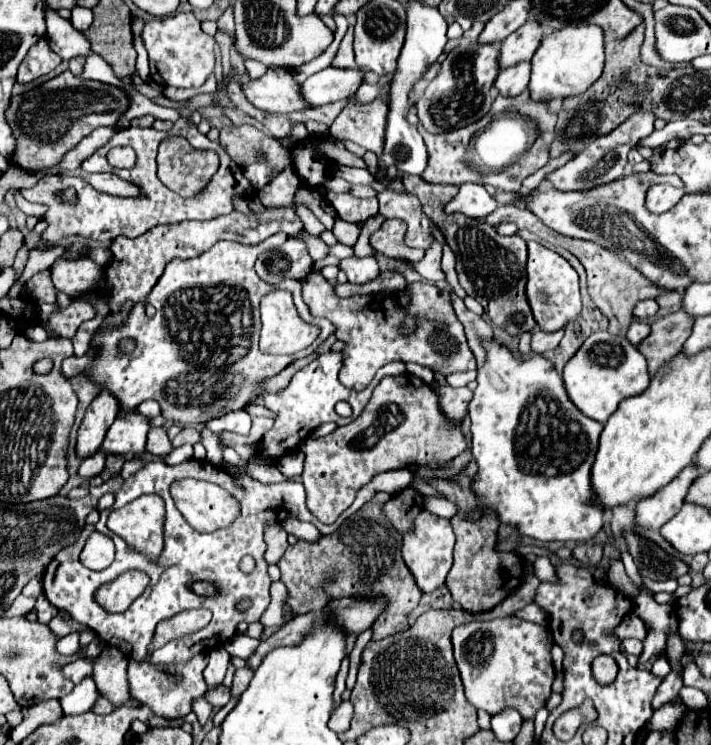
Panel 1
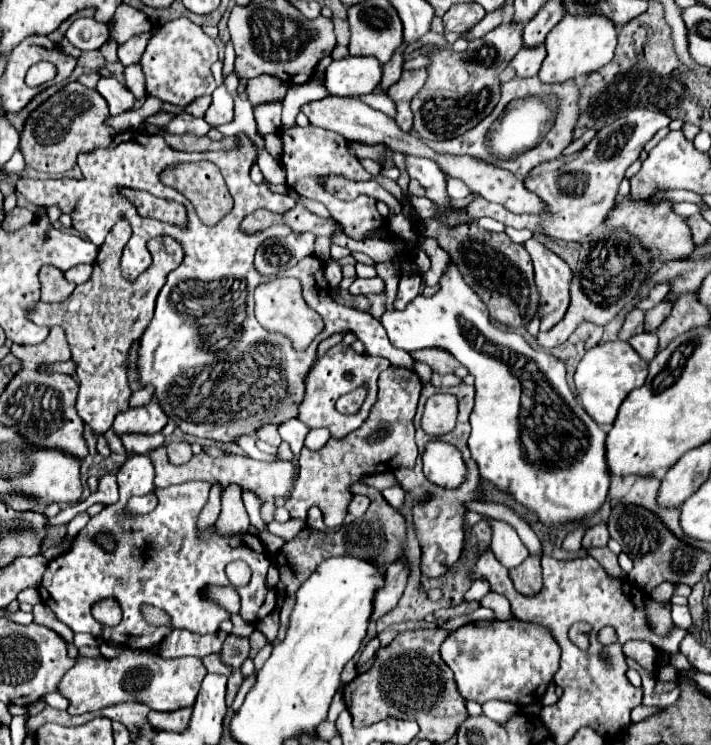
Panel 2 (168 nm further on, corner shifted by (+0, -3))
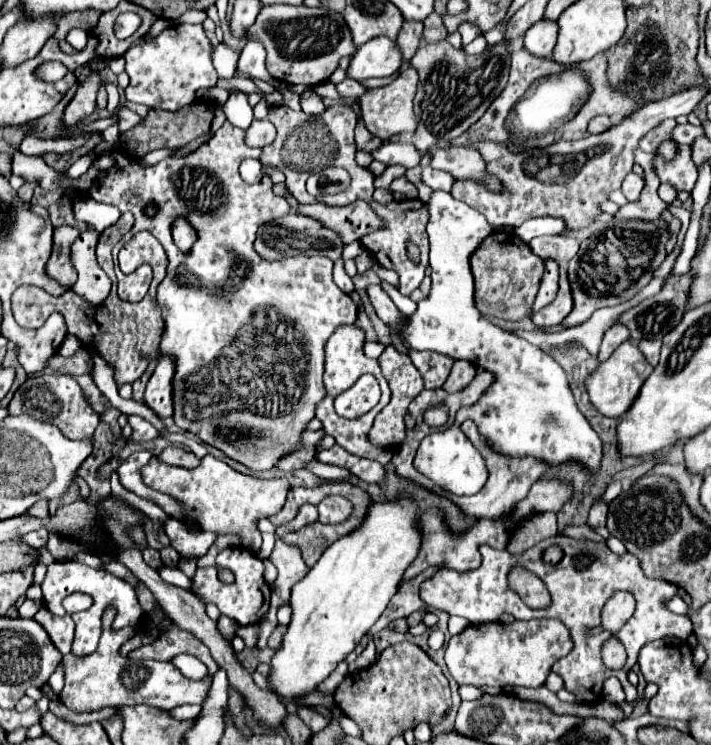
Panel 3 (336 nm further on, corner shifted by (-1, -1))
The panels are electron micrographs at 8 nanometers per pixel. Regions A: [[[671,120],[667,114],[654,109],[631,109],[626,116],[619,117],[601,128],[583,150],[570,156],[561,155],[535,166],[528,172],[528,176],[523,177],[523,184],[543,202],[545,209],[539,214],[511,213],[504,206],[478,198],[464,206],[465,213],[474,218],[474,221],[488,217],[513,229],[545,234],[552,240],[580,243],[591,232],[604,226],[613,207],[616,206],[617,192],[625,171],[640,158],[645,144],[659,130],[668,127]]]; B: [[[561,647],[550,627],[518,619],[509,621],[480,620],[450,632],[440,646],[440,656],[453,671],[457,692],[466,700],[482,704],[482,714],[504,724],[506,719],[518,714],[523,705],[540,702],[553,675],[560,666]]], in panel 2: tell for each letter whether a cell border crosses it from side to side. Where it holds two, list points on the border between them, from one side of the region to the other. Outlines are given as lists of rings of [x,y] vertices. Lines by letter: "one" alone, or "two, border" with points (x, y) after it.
A: one
B: two, border (482, 705), (488, 700), (498, 699), (513, 703), (519, 708)

